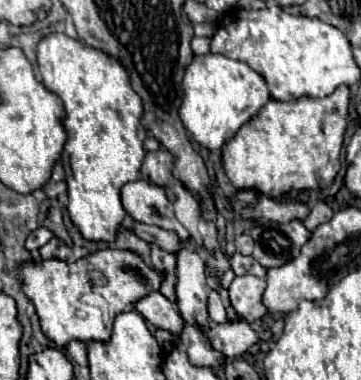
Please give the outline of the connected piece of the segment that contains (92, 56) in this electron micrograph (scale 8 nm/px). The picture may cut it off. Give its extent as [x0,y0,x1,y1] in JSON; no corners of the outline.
[37,32,147,242]

